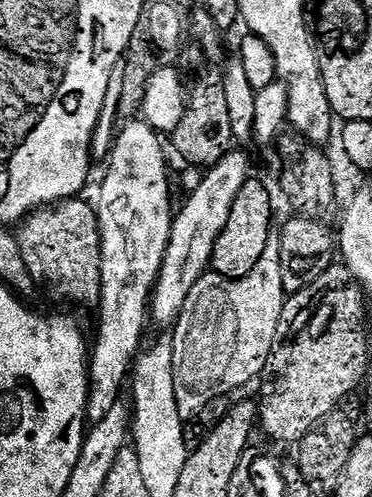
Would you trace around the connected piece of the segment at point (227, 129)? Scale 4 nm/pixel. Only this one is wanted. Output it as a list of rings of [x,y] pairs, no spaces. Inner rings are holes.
[[[192,43],[187,47],[181,48],[178,69],[181,74],[204,73],[196,81],[196,86],[189,88],[186,93],[186,104],[182,123],[170,134],[170,141],[176,148],[176,153],[184,161],[189,161],[189,166],[211,167],[216,165],[229,152],[234,149],[229,116],[229,104],[226,103],[226,87],[224,78],[219,72],[208,69],[212,68],[206,60],[204,52],[200,46]]]

